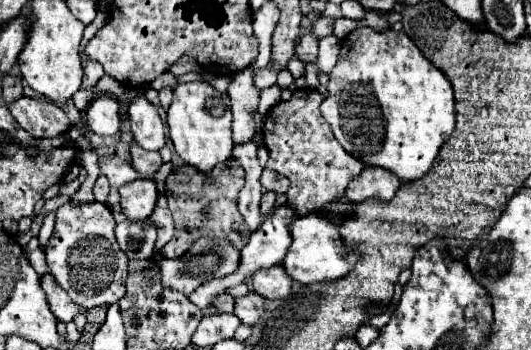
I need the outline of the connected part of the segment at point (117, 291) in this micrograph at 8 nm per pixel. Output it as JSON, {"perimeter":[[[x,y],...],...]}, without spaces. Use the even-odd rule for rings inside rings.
{"perimeter":[[[97,200],[81,206],[65,204],[57,210],[55,230],[45,246],[47,264],[57,284],[85,310],[103,304],[111,306],[125,296],[123,280],[115,280],[113,274],[127,274],[127,258],[121,254],[113,230],[113,212]]]}

